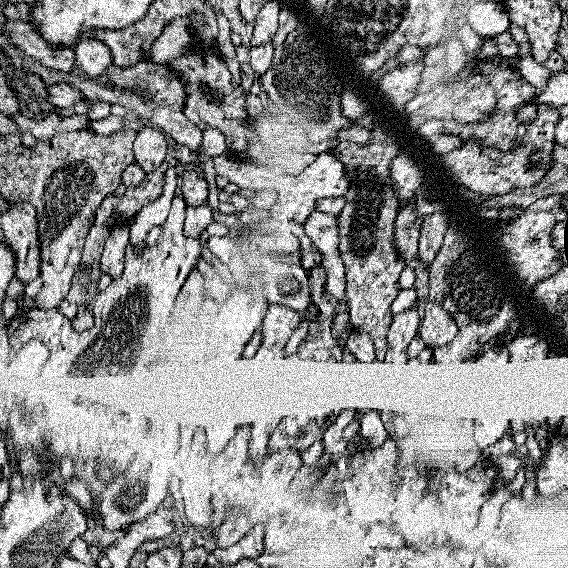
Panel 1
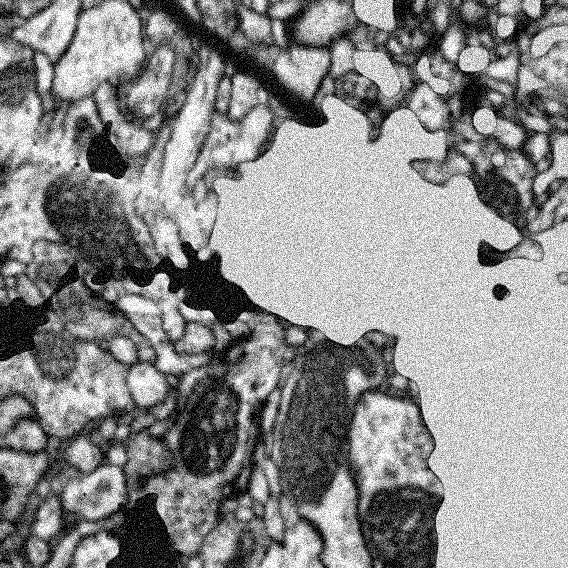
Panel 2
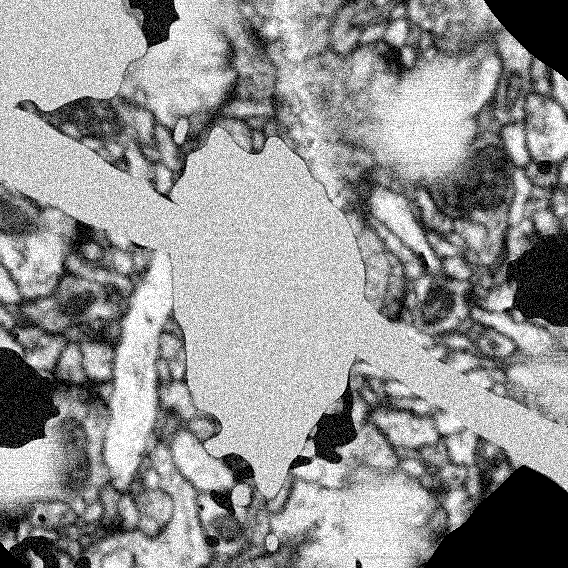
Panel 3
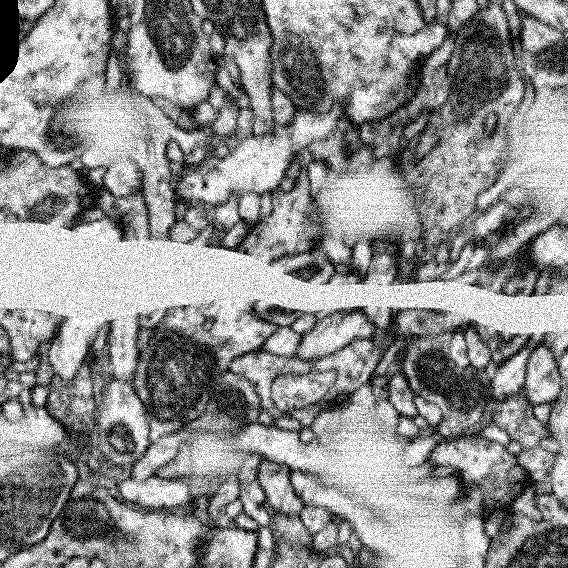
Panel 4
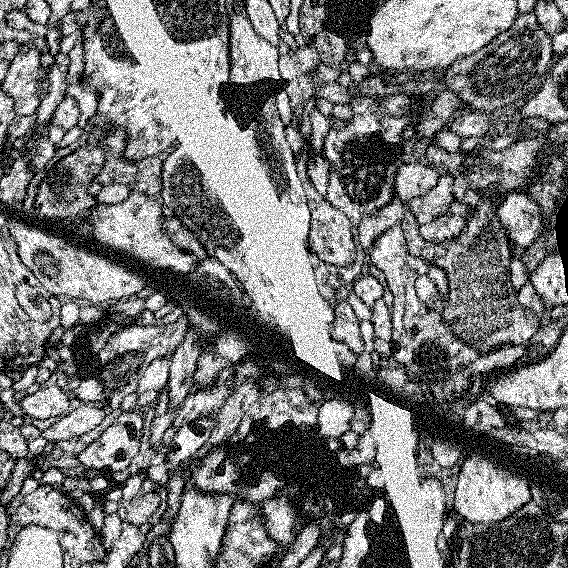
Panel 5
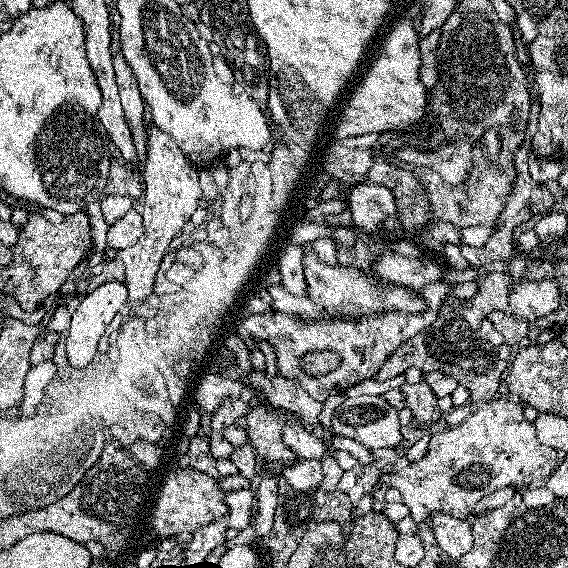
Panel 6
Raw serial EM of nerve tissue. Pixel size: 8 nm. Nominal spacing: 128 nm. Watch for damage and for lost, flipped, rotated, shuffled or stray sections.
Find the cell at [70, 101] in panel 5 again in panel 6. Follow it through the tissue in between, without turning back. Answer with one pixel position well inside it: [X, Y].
[439, 6]

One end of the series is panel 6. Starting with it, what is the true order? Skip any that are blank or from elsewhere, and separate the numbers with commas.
6, 4, 3, 1, 2, 5

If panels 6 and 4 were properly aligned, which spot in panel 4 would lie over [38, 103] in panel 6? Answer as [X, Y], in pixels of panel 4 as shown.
[47, 90]

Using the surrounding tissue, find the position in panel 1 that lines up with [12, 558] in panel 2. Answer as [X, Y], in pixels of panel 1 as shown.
[1, 4]

